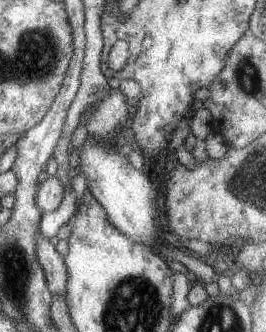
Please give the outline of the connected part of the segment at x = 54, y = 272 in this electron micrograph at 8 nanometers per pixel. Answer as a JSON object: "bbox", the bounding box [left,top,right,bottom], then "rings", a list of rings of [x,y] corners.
{"bbox":[36,231,68,302],"rings":[[[41,231],[36,236],[36,256],[46,275],[46,284],[48,284],[51,296],[60,294],[60,296],[64,296],[64,302],[66,302],[68,274],[63,256],[58,254],[56,247],[44,238]]]}

